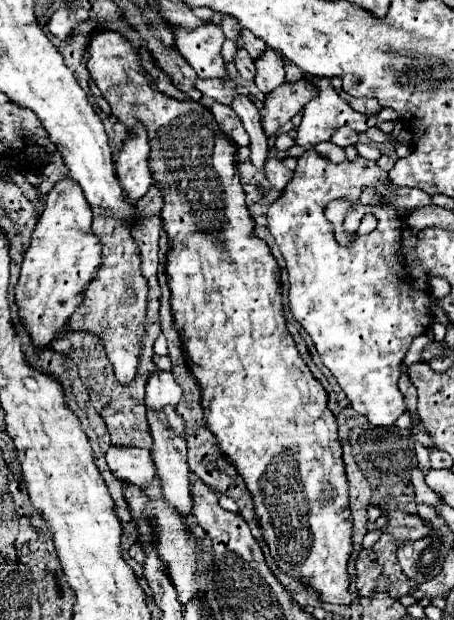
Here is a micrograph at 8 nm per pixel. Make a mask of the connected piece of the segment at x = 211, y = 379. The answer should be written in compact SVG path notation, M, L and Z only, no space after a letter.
M100 30L94 32L88 40L88 72L94 78L96 86L100 88L102 96L106 98L106 102L112 108L112 114L126 124L126 128L132 134L132 128L136 122L142 122L142 126L148 132L148 140L150 140L150 170L152 170L152 178L154 178L154 186L162 192L164 198L164 206L162 206L162 224L168 236L168 266L166 266L166 274L168 274L168 286L170 286L170 306L172 306L172 318L174 318L174 326L180 332L180 340L188 358L188 366L192 370L192 376L196 378L198 386L200 386L200 404L204 410L204 420L208 430L216 436L218 446L222 450L222 454L228 458L228 462L232 462L238 470L238 474L242 476L242 480L246 482L248 492L252 494L254 500L254 512L256 512L256 520L262 528L262 536L272 552L274 562L278 564L278 568L288 574L294 576L302 582L306 582L306 586L310 586L312 590L316 590L320 594L320 598L324 602L330 604L350 604L350 592L348 592L348 572L346 572L346 562L352 554L352 520L350 520L350 508L348 508L348 482L346 482L346 472L344 472L344 460L342 460L342 446L338 440L338 432L336 432L336 418L334 414L328 410L328 394L322 388L322 384L312 376L312 372L308 370L308 366L302 362L296 344L286 328L286 320L284 320L284 312L282 312L282 284L280 284L280 268L276 264L276 258L270 254L270 248L264 240L254 236L254 220L246 208L244 202L244 190L240 184L240 176L236 172L236 146L222 134L222 130L218 128L212 112L208 108L204 108L202 104L196 104L192 100L180 102L174 98L168 98L166 94L162 94L152 76L148 72L142 70L138 54L134 52L134 48L130 46L130 42L112 30Z

